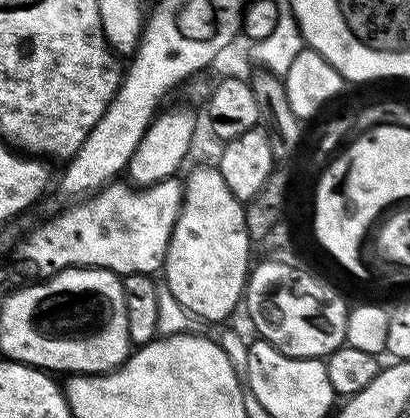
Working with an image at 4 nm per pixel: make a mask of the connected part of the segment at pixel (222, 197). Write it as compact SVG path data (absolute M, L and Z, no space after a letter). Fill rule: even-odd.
M217 166L198 167L184 179L182 208L166 250L166 262L162 264L161 274L166 275L166 287L170 290L171 297L198 319L218 323L221 319L228 318L237 307L239 310L243 302L246 280L252 270L252 240L246 228L246 210L244 203L225 184Z

